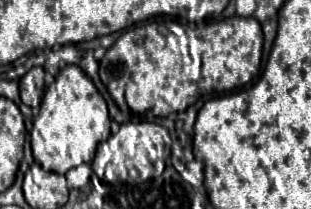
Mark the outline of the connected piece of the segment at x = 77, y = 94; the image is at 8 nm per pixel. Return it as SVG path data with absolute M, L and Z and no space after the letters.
M68 65L46 89L40 113L34 119L34 129L30 131L34 159L42 169L64 175L72 167L92 163L98 143L106 141L108 135L110 115L104 97L76 65Z

